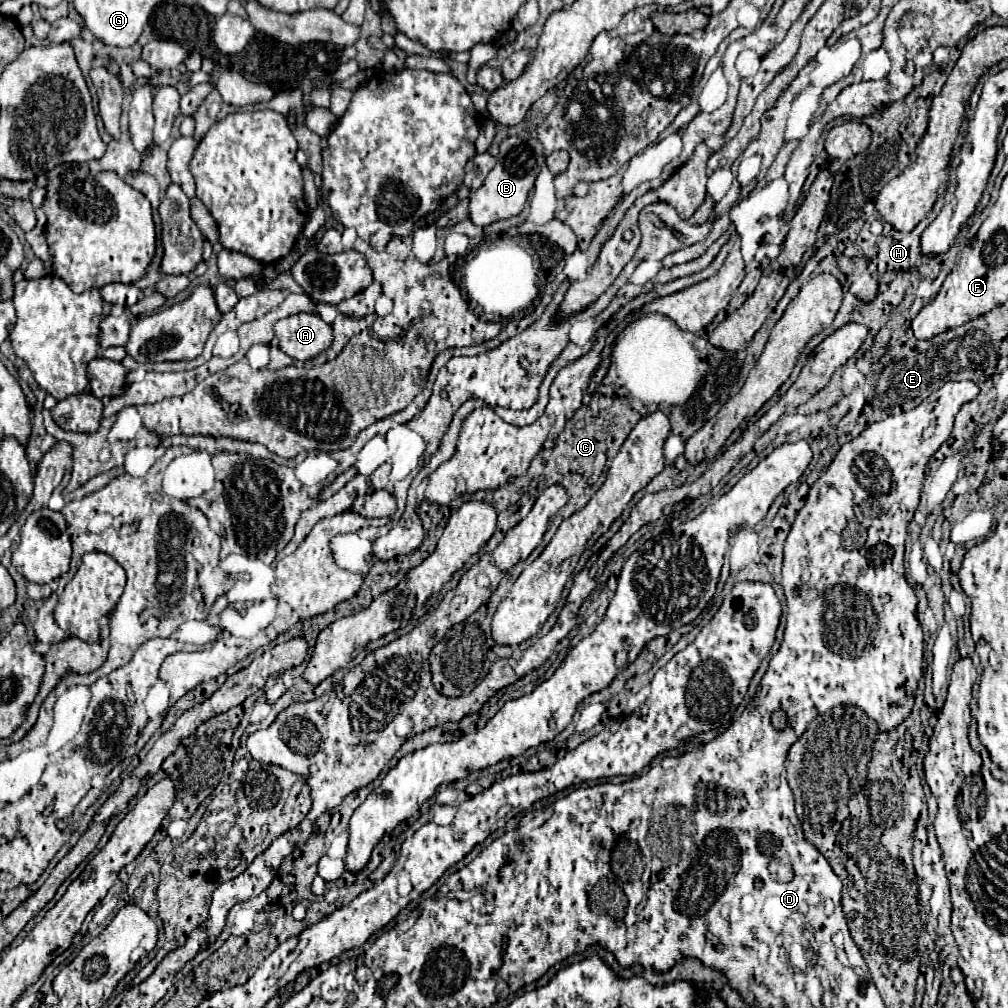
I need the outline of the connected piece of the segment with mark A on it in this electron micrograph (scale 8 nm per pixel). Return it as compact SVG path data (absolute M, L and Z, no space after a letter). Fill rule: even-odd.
M298 313L276 321L274 333L280 349L294 359L306 361L328 349L332 343L332 329L316 313Z

